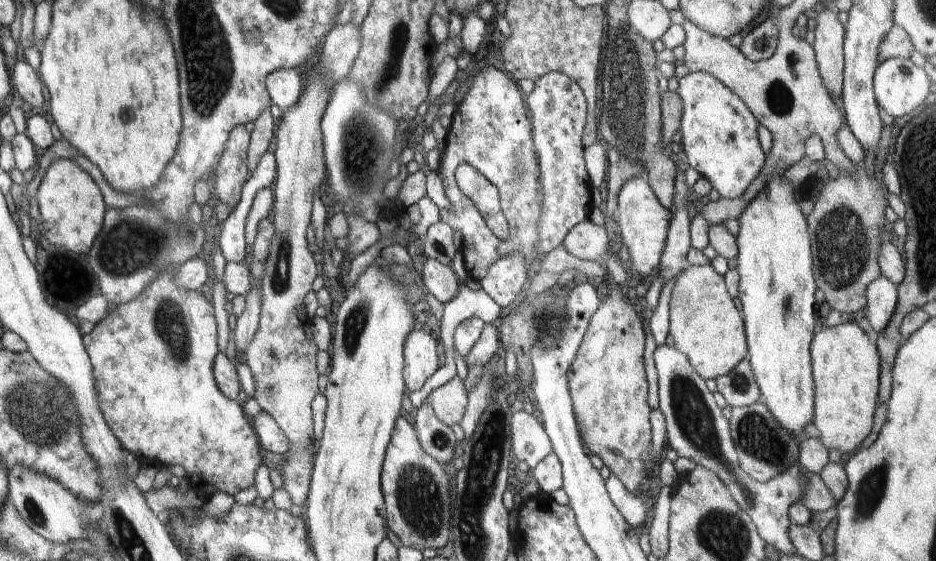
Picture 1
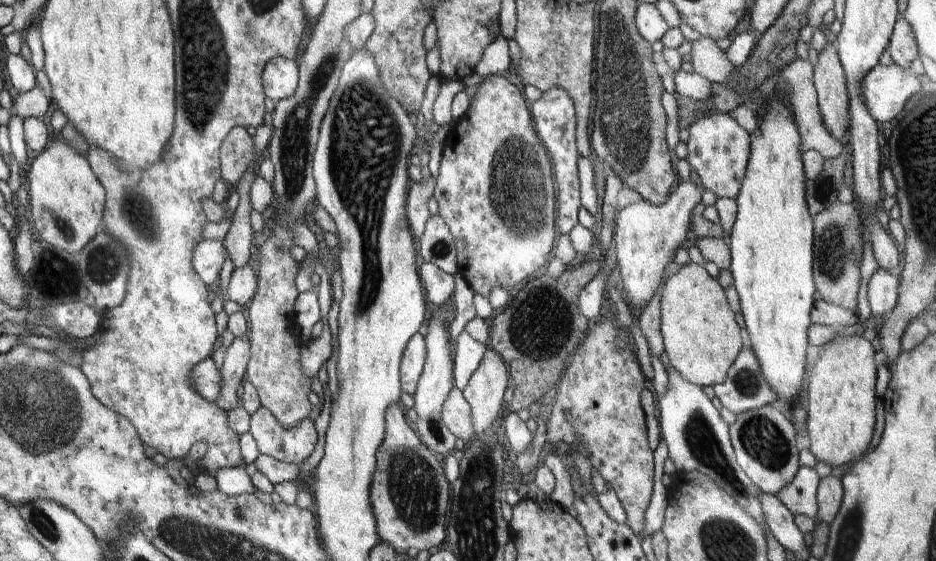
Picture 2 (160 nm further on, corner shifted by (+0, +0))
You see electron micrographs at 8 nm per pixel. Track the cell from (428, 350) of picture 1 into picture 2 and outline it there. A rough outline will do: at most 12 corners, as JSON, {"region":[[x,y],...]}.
{"region":[[425,336],[408,341],[400,363],[402,392],[416,392],[426,355]]}

